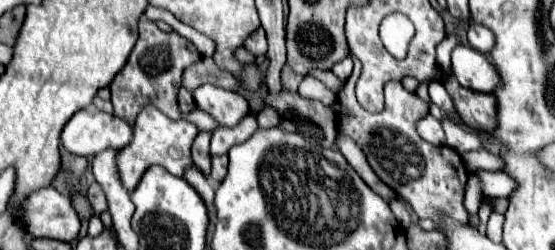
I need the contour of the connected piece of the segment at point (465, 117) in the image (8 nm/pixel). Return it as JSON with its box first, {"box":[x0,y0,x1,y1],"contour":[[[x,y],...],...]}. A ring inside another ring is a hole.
{"box":[443,75,495,131],"contour":[[[453,75],[443,79],[443,87],[451,95],[461,121],[479,131],[491,131],[495,127],[495,97],[491,93],[479,93],[465,89]]]}

